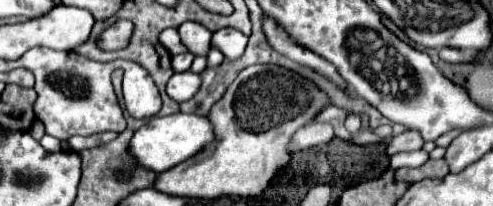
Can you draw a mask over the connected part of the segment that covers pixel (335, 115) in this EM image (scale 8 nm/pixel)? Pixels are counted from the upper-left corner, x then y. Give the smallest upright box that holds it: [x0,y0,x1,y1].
[316,107,350,141]

